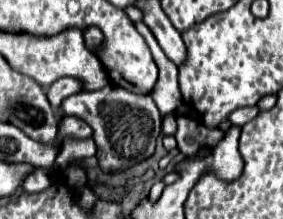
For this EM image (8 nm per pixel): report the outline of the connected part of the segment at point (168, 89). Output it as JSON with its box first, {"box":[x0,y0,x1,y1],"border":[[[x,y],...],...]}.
{"box":[134,22,182,116],"border":[[[135,22],[134,24],[137,30],[140,30],[140,34],[146,38],[150,52],[154,56],[154,62],[160,70],[158,82],[150,94],[152,94],[158,110],[164,116],[172,114],[182,104],[182,94],[180,94],[180,86],[178,86],[178,68],[176,68],[176,64],[172,64],[172,60],[166,58],[166,54],[162,52],[159,44],[156,44],[156,38],[150,32],[150,28],[143,22]]]}

